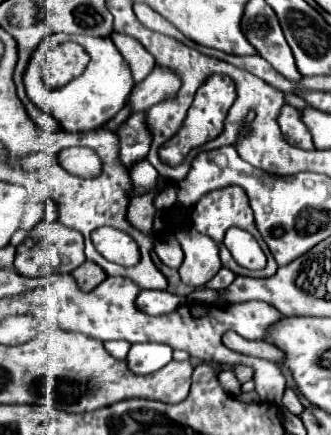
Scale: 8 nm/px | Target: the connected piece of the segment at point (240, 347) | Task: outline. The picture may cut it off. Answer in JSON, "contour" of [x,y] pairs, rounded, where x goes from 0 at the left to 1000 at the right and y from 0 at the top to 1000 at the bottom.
{"contour":[[[704,761],[674,770],[674,793],[686,802],[710,807],[710,811],[728,811],[728,816],[764,816],[764,821],[789,816],[789,821],[801,821],[813,830],[831,830],[837,839],[855,839],[855,830],[861,830],[861,811],[843,798],[831,798],[831,793],[819,793],[807,784],[746,784],[746,779],[722,775]]]}

